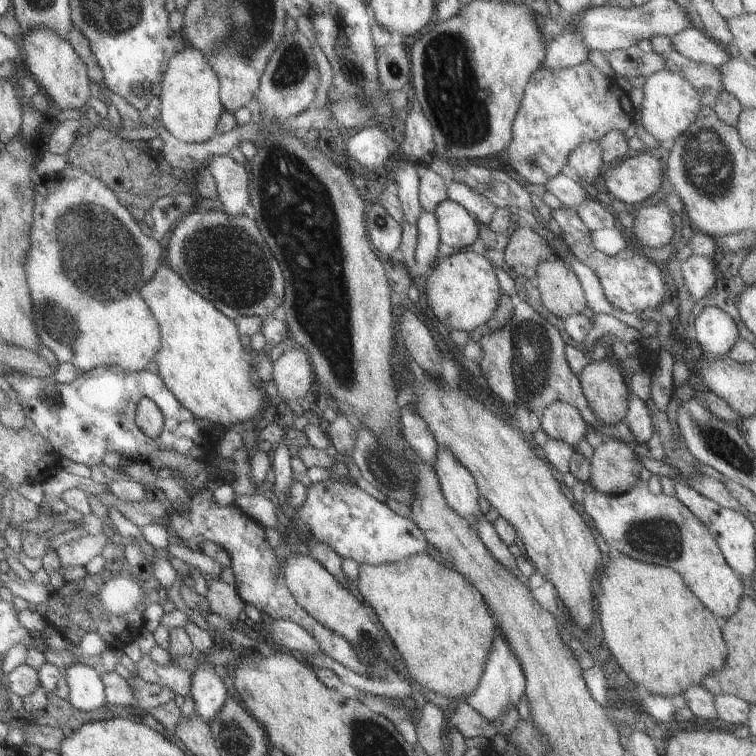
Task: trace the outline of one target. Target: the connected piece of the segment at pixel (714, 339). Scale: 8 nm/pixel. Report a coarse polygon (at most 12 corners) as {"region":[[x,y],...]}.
{"region":[[706,307],[695,334],[707,357],[725,355],[740,339],[734,320]]}

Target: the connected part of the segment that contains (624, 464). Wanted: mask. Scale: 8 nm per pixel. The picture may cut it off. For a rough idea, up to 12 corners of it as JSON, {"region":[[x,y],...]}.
{"region":[[610,437],[594,449],[587,482],[622,494],[644,465],[628,444]]}

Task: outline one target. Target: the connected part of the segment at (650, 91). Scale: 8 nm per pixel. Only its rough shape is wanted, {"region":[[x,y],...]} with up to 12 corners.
{"region":[[671,70],[646,77],[637,114],[658,142],[676,140],[702,106]]}

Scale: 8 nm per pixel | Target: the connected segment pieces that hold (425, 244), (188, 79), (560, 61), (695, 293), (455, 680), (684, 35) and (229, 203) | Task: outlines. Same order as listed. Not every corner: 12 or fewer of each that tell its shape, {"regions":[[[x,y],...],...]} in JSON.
{"regions":[[[434,212],[417,220],[417,264],[438,260],[440,228]],[[187,46],[159,82],[158,119],[206,142],[224,112],[208,58]],[[574,30],[552,40],[541,66],[568,68],[588,59]],[[692,255],[683,260],[682,280],[695,303],[716,282],[718,257]],[[425,553],[358,590],[424,690],[465,701],[496,623]],[[696,27],[670,37],[676,52],[717,69],[728,47]],[[222,154],[206,165],[228,216],[250,204],[247,164]]]}

